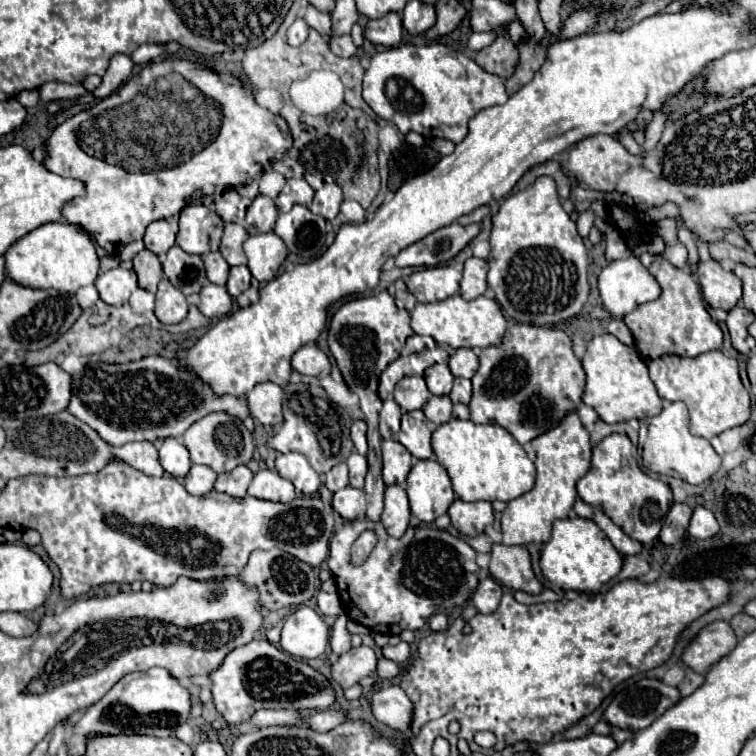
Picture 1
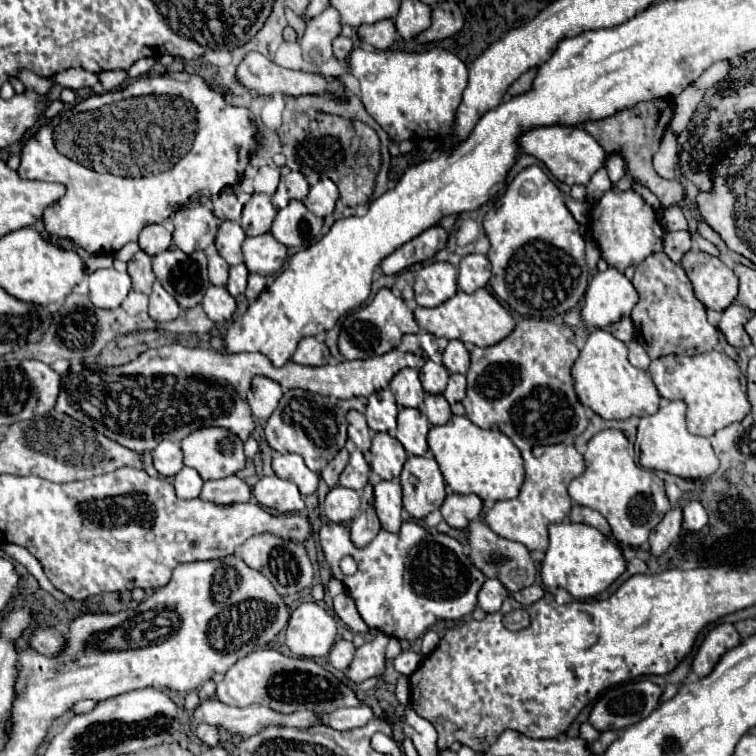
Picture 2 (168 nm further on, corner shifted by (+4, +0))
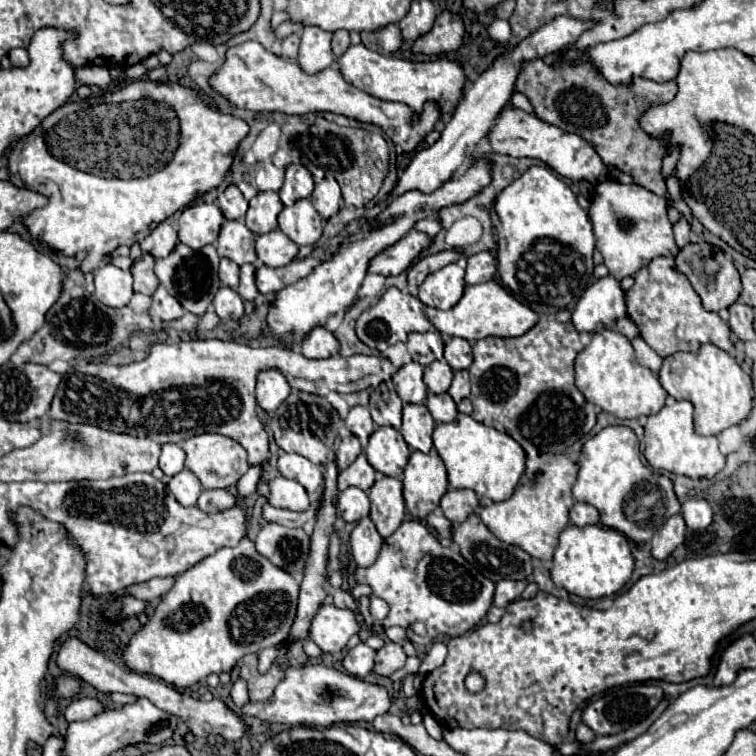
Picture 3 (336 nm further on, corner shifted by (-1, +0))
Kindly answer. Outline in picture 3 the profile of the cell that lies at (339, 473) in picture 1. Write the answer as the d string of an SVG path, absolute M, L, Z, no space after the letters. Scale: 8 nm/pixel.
M345 435L337 449L335 449L335 463L337 463L337 469L343 471L345 467L349 467L349 463L353 463L353 459L357 459L357 455L361 453L361 445L359 445L359 439L353 437L353 435Z

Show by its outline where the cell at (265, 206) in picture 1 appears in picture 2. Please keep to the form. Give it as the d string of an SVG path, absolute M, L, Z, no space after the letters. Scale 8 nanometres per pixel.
M254 193L242 211L242 227L246 235L262 235L270 231L276 217L272 197L266 193Z

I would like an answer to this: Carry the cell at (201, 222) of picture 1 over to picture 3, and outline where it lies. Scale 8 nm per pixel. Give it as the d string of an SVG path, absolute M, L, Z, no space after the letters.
M189 205L179 217L179 241L193 247L195 251L211 245L219 235L223 219L225 217L217 205Z

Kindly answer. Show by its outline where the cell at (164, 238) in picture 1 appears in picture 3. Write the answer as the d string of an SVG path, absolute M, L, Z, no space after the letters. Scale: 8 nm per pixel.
M169 221L159 223L159 225L141 241L141 249L143 249L145 253L151 253L155 259L169 255L175 245L177 245L177 231L173 229L173 225L171 225Z

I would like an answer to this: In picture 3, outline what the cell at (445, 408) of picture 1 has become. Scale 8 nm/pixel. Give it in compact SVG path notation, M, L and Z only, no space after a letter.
M429 393L427 409L433 415L435 423L451 423L457 417L457 405L449 393L441 393L441 395Z

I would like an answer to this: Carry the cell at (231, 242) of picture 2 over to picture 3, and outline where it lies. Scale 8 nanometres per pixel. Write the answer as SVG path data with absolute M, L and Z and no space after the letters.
M225 221L215 243L219 257L227 257L237 265L255 263L255 235L241 221Z

